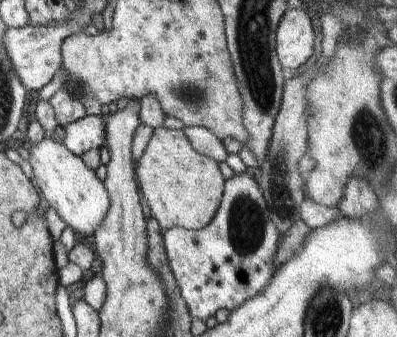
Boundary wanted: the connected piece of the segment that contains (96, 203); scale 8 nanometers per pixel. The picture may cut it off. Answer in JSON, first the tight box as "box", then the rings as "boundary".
{"box":[27,138,110,236],"boundary":[[[53,138],[42,139],[36,145],[27,146],[30,165],[34,172],[32,181],[50,207],[66,221],[66,225],[80,236],[92,236],[110,209],[110,197],[97,173],[74,155],[68,148]]]}

